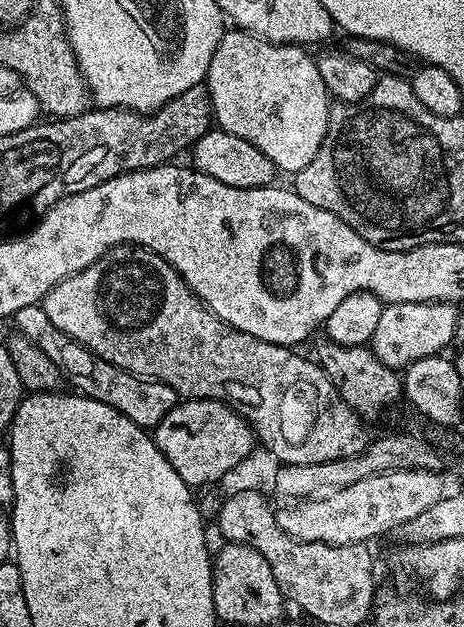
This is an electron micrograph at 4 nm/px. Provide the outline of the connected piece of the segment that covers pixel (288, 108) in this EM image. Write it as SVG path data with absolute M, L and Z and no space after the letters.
M229 28L209 65L207 93L216 125L255 144L281 172L307 168L329 127L331 95L309 54L304 46L269 42L247 30Z

